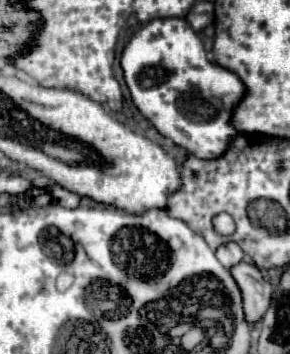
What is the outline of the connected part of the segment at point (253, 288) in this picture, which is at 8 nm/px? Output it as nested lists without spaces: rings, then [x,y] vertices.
[[[246,262],[232,266],[230,274],[242,290],[242,304],[244,304],[246,322],[250,326],[254,326],[256,322],[262,320],[262,316],[270,308],[272,284],[264,278],[264,274],[254,264],[246,264]]]

